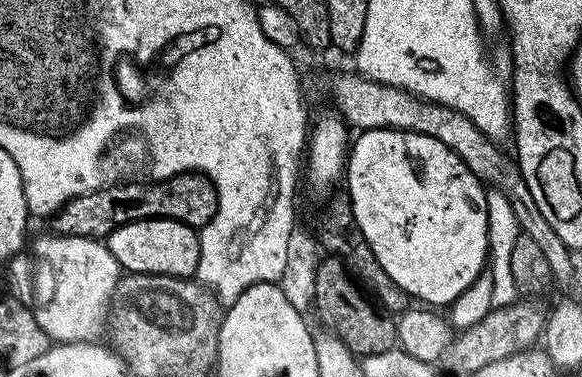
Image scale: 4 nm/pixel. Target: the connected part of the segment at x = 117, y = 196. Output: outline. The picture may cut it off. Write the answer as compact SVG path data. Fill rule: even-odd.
M179 173L176 177L169 177L165 181L146 183L147 185L123 185L112 183L101 189L94 189L92 193L82 193L59 206L59 212L54 214L54 232L60 237L94 237L106 239L113 230L131 221L149 221L157 217L164 217L177 223L185 223L190 229L199 231L208 225L217 211L217 191L215 184L201 173Z

